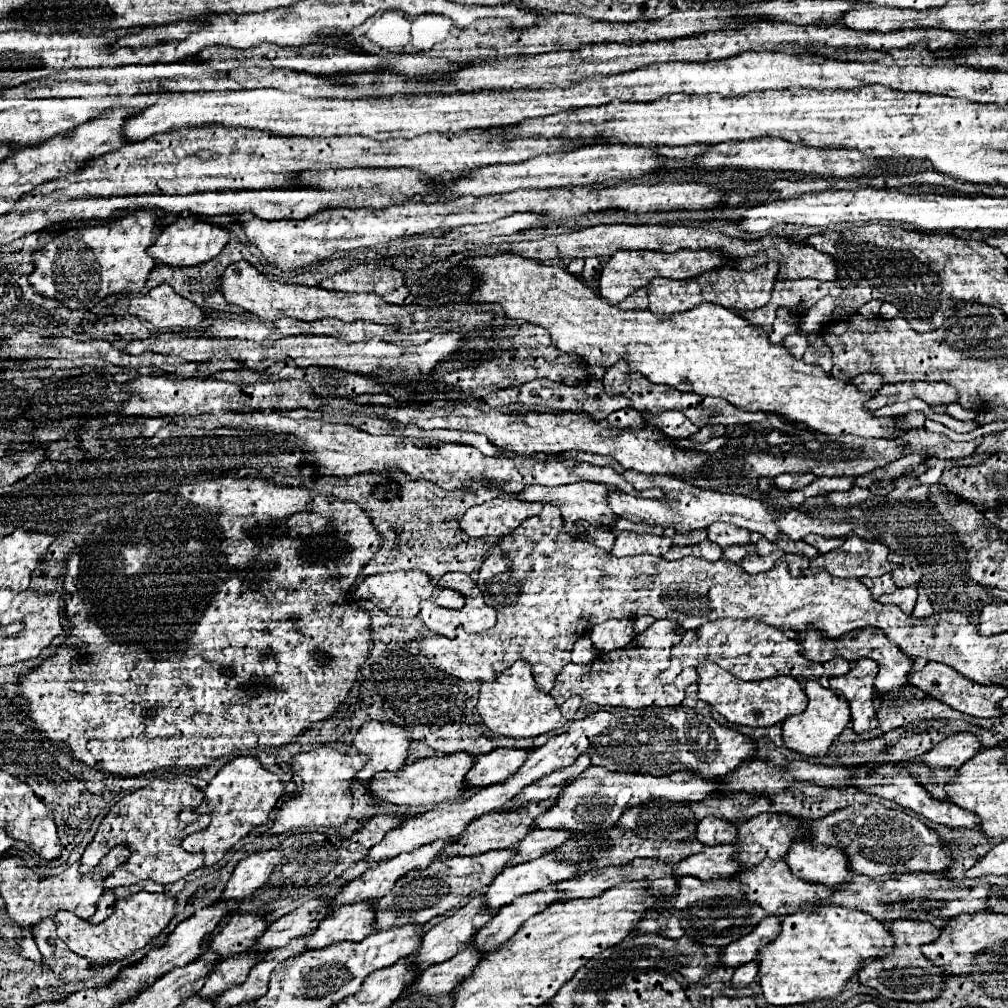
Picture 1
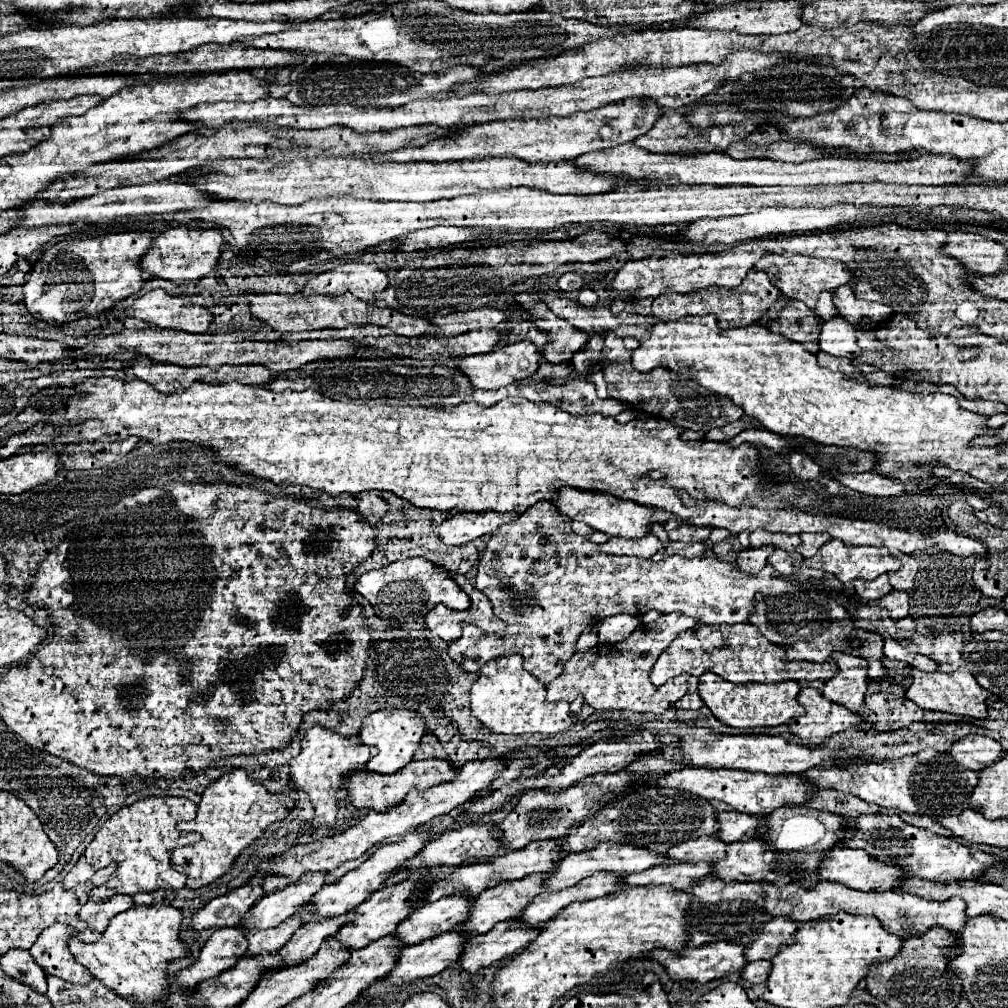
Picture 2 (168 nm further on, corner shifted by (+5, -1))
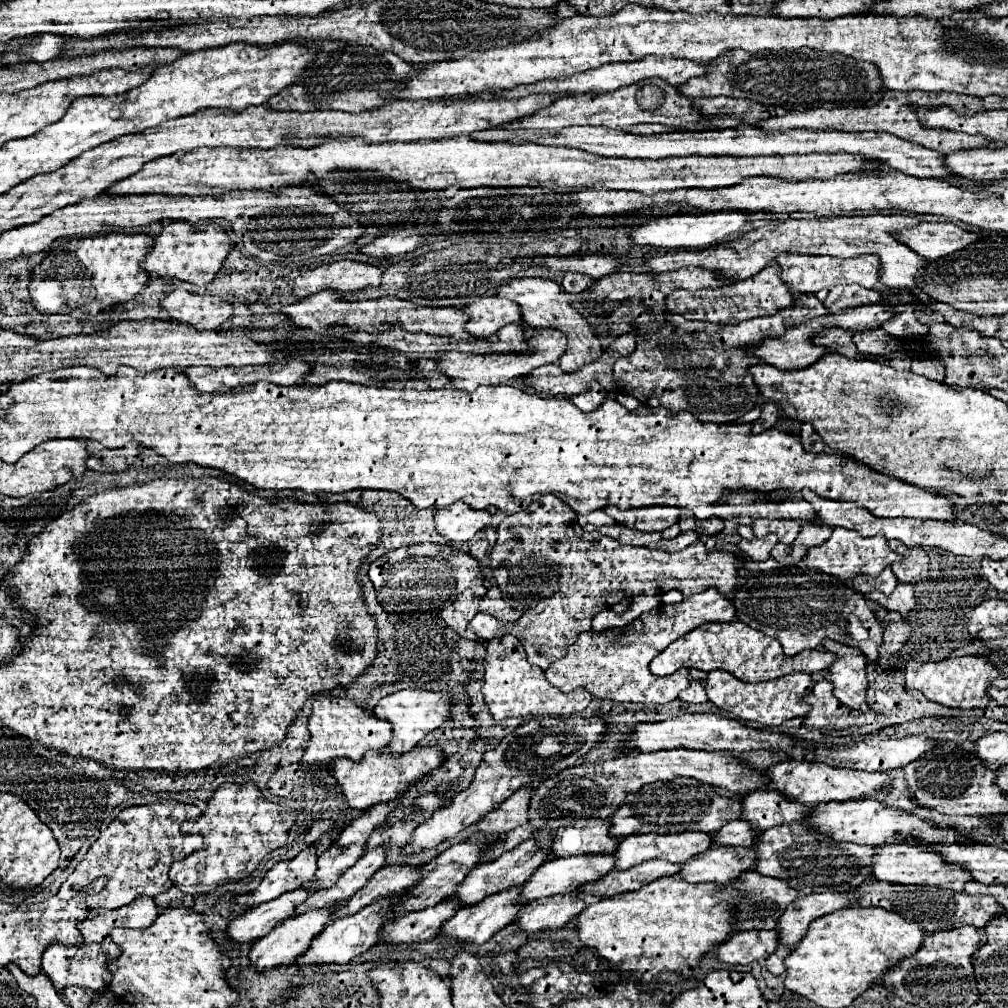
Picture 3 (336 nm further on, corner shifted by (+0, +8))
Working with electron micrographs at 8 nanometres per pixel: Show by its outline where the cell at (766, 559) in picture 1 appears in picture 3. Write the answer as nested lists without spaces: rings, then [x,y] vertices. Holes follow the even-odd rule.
[[[770,533],[766,537],[762,537],[762,539],[752,539],[752,541],[742,539],[738,543],[738,547],[752,561],[766,561],[766,559],[770,559],[770,549],[774,547],[776,541],[778,541],[778,537],[774,533]]]

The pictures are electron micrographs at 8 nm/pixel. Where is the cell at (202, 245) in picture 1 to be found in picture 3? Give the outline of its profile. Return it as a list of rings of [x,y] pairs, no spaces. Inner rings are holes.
[[[174,221],[166,225],[162,233],[156,237],[152,251],[142,261],[142,267],[148,273],[156,273],[158,277],[180,279],[194,285],[208,285],[212,283],[214,275],[220,271],[230,249],[232,249],[232,243],[222,227],[206,225],[202,231],[196,231],[196,227],[190,223]]]

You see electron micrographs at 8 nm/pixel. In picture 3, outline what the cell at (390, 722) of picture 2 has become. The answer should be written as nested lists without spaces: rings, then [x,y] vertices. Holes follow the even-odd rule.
[[[402,689],[392,695],[386,695],[384,699],[378,701],[374,707],[374,715],[378,719],[386,719],[392,723],[394,729],[394,739],[390,741],[390,751],[392,753],[406,753],[418,745],[422,737],[426,737],[430,731],[438,729],[448,717],[450,717],[450,707],[454,699],[446,691],[422,691],[422,689]]]

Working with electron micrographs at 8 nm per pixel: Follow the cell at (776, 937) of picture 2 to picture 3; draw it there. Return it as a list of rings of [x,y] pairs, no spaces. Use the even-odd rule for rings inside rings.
[[[826,891],[820,895],[800,895],[784,911],[782,921],[778,921],[780,943],[786,947],[794,947],[808,933],[808,927],[814,919],[844,907],[856,907],[856,905],[858,905],[858,897],[854,893]]]

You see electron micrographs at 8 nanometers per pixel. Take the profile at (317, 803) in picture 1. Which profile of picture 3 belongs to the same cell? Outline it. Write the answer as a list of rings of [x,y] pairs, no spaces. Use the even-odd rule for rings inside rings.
[[[320,695],[314,699],[312,715],[308,719],[310,745],[302,757],[302,769],[308,767],[326,767],[336,757],[348,757],[360,761],[368,749],[384,749],[392,739],[392,725],[388,721],[376,719],[372,713],[366,713],[348,697],[326,697]]]

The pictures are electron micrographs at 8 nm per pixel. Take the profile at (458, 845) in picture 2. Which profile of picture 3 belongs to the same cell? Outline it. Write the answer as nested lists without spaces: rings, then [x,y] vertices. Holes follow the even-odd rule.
[[[518,789],[518,793],[514,793],[510,799],[506,799],[506,803],[502,803],[502,807],[494,809],[490,815],[482,817],[476,823],[478,831],[490,835],[504,835],[510,829],[528,823],[528,807],[532,793],[532,789]]]

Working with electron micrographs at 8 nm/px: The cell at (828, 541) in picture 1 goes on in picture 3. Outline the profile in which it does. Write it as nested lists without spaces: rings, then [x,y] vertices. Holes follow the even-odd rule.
[[[804,523],[794,543],[796,545],[806,545],[806,547],[816,547],[816,545],[822,545],[824,541],[828,541],[830,535],[832,535],[832,527],[828,527],[828,525]]]

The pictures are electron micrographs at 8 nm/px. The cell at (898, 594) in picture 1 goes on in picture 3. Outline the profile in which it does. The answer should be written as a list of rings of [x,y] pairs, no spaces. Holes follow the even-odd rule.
[[[898,583],[892,595],[882,595],[880,591],[872,591],[868,599],[888,611],[898,611],[902,617],[906,617],[906,613],[914,607],[914,587],[906,583]]]

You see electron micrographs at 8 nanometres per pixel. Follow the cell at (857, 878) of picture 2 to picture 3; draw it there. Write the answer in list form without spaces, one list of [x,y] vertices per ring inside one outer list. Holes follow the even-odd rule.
[[[898,845],[898,847],[878,847],[878,853],[872,857],[874,877],[886,883],[900,883],[900,885],[932,885],[932,887],[950,887],[954,891],[964,891],[964,885],[972,881],[972,875],[960,867],[948,863],[942,855],[928,851],[920,845]]]

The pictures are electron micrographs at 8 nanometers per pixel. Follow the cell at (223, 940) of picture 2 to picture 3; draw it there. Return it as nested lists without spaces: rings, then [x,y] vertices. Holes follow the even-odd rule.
[[[300,887],[296,891],[288,891],[286,895],[280,895],[278,899],[272,899],[270,903],[260,903],[258,907],[252,907],[238,919],[234,919],[228,927],[228,935],[234,943],[246,943],[256,941],[262,935],[266,935],[272,927],[294,915],[294,909],[302,905],[308,899],[310,891],[306,887]]]

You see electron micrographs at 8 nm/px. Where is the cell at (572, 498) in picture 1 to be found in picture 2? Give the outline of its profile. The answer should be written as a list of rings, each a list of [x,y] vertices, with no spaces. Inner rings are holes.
[[[561,488],[557,496],[551,500],[563,516],[569,520],[579,520],[591,526],[593,530],[599,530],[607,536],[623,536],[623,538],[637,538],[649,532],[649,506],[641,506],[623,498],[617,498],[609,492],[597,492],[597,490],[581,490],[581,488]]]

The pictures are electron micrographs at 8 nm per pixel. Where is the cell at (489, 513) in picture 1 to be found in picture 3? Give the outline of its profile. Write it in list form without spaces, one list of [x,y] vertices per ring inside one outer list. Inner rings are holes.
[[[456,501],[444,509],[434,511],[436,531],[450,541],[470,541],[478,531],[482,531],[492,515],[488,511],[474,511],[466,503]]]

